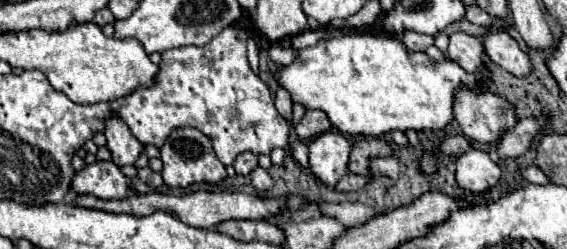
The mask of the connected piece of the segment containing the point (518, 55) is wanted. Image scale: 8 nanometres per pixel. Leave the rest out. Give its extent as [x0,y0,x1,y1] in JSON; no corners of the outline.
[484,32,532,78]

